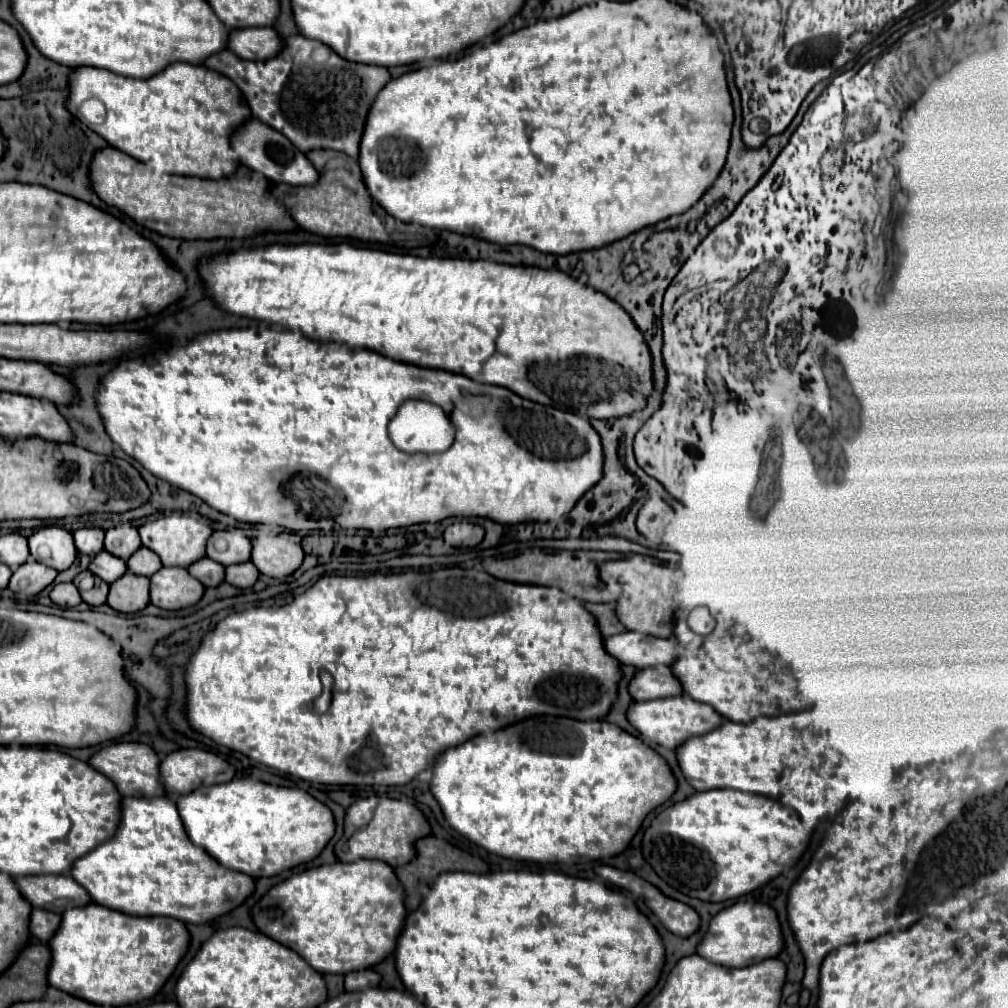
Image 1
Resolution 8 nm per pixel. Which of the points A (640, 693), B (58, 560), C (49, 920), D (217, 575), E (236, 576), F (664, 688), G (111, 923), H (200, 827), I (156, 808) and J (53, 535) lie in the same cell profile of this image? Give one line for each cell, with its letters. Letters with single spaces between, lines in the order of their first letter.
A F
B J
C
D
E
G
H
I

